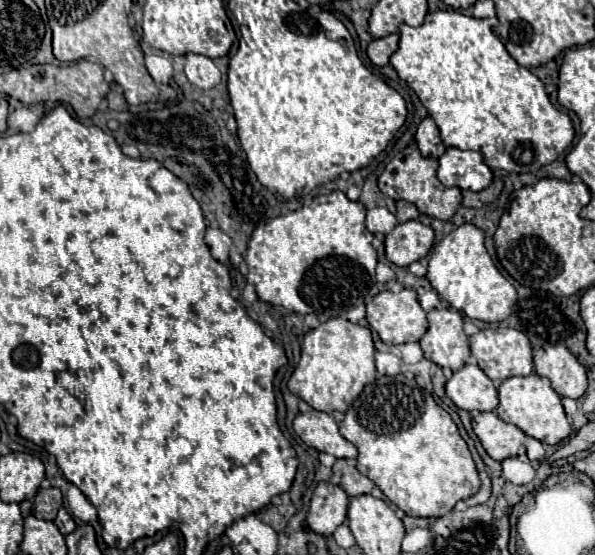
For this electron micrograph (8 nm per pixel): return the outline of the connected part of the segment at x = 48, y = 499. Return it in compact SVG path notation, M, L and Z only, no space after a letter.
M48 487L48 489L40 489L34 505L32 505L32 515L44 521L54 521L58 509L62 507L62 493L56 487Z

